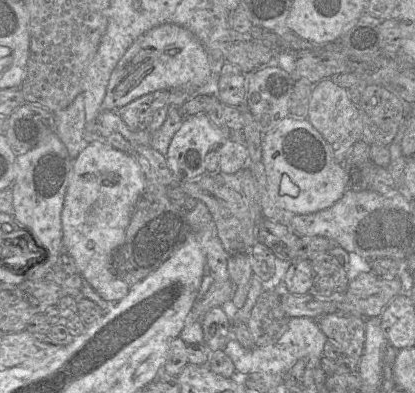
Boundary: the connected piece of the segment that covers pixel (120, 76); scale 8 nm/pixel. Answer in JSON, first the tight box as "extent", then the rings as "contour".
{"extent":[102,24,214,111],"contour":[[[161,24],[137,38],[120,58],[110,75],[102,110],[117,111],[143,95],[166,88],[201,87],[213,77],[214,65],[202,44],[184,27]]]}

